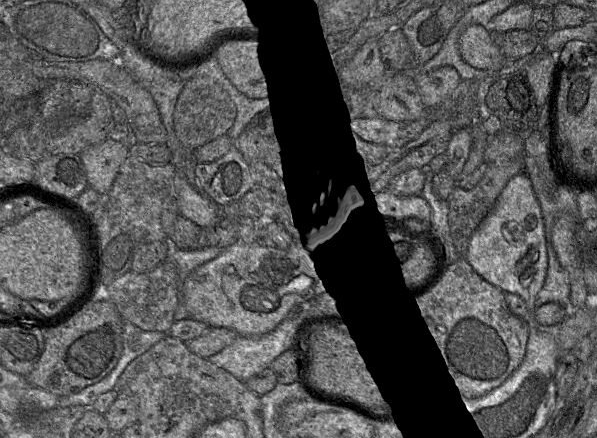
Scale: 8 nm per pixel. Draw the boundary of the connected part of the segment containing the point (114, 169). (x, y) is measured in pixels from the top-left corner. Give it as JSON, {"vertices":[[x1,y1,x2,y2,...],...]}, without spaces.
{"vertices":[[111,138,85,148,80,154,88,187,104,194,111,188,118,172,129,156,129,148]]}

